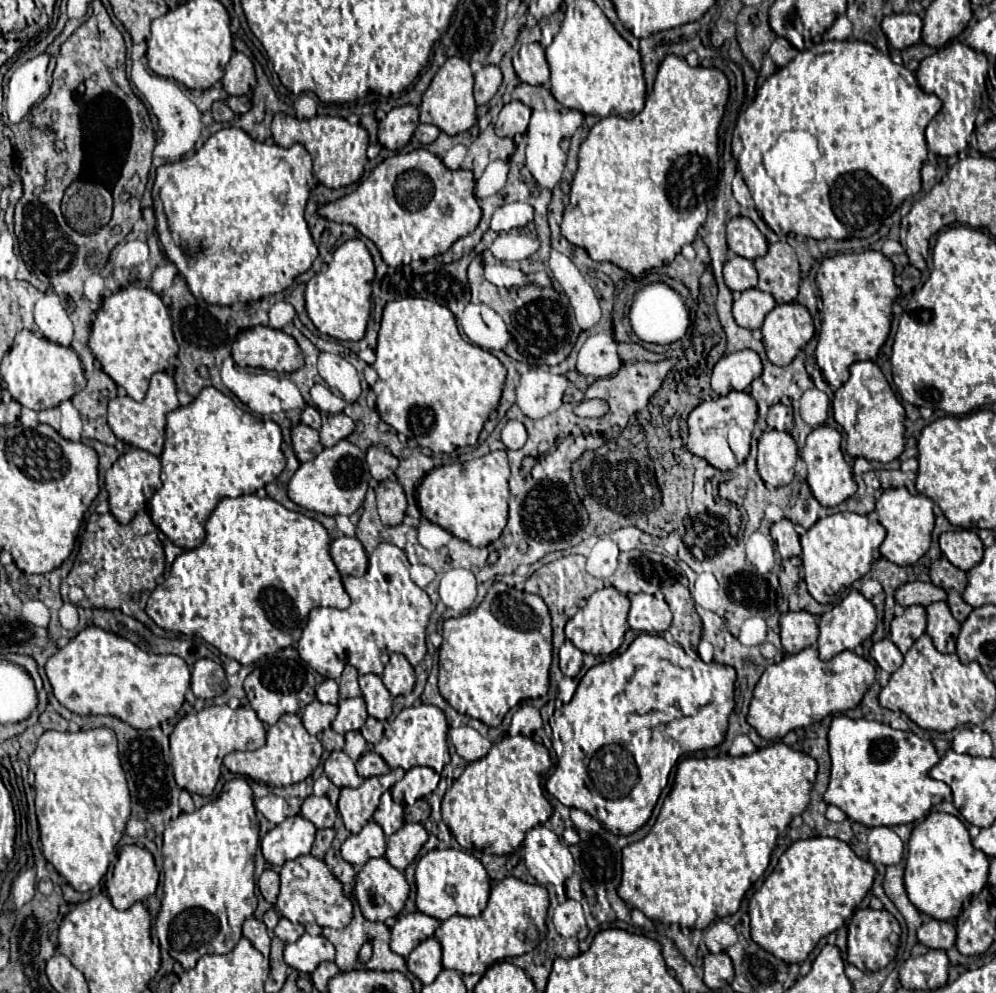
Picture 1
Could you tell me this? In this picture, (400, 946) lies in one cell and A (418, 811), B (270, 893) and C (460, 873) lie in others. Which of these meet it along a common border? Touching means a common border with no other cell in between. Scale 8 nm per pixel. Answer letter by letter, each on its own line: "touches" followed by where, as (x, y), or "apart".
A: apart
B: apart
C: touches (429, 916)

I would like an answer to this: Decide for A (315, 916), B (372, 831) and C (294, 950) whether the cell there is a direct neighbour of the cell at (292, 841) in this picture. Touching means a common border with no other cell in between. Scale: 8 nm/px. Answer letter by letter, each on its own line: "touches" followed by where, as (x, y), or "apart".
A: touches (295, 858)
B: apart
C: apart

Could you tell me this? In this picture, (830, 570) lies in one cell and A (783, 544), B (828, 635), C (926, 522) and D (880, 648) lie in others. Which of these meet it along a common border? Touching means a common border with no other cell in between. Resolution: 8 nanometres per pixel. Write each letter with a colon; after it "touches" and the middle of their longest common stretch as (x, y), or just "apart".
A: touches (800, 546)
B: touches (842, 597)
C: touches (885, 533)
D: apart

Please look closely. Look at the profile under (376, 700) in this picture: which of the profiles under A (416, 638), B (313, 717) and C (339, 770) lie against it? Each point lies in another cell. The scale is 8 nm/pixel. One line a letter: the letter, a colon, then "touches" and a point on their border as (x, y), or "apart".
A: touches (371, 672)
B: apart
C: apart

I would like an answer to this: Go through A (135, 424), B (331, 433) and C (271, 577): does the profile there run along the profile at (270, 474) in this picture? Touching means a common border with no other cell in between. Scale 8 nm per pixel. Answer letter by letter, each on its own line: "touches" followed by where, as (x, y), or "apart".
A: touches (165, 429)
B: apart
C: touches (212, 513)

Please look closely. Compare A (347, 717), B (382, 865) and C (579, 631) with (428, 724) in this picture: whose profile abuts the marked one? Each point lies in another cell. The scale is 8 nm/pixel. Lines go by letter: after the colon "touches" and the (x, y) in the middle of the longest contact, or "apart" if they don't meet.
A: apart
B: apart
C: apart

